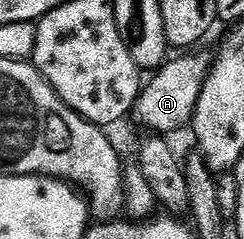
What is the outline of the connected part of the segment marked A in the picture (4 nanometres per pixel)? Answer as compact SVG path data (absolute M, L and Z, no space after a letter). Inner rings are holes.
M192 52L185 58L173 57L165 61L159 70L151 75L152 78L143 83L140 95L136 98L134 118L144 126L149 126L149 131L160 136L172 136L175 130L191 127L192 117L198 104L198 96L208 78L210 69L209 59L195 58Z

